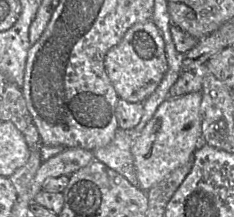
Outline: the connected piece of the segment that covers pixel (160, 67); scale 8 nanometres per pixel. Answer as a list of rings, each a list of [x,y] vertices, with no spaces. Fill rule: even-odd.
[[[152,20],[136,23],[104,58],[107,75],[118,95],[128,102],[144,102],[157,88],[167,70],[163,36]]]

